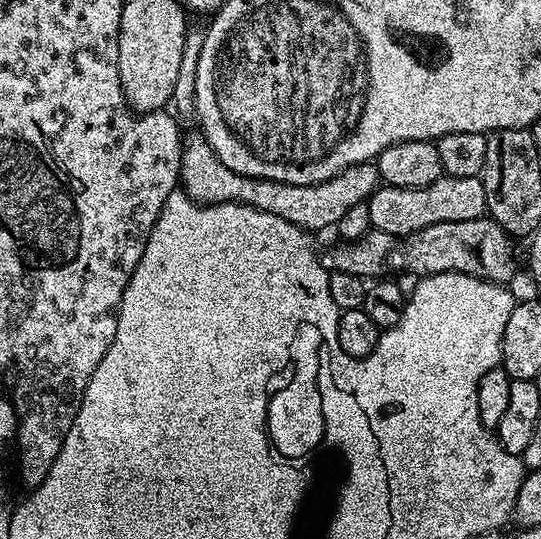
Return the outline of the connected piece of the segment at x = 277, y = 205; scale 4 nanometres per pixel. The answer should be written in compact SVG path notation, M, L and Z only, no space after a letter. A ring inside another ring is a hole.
M192 132L188 135L183 139L180 152L179 185L189 198L201 204L240 202L243 206L282 216L282 220L305 232L335 227L354 204L367 203L368 197L381 185L380 174L372 162L347 166L341 174L322 184L282 184L265 178L247 178L238 172L230 172L230 168L218 160L203 134Z

